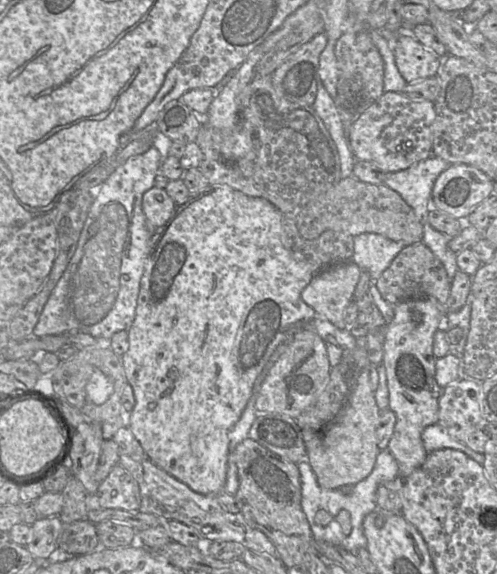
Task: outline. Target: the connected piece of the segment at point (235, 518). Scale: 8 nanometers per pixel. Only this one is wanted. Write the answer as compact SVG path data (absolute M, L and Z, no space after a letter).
M121 454L119 465L124 467L139 485L140 511L154 514L162 520L179 521L193 528L200 540L238 542L258 554L280 557L268 537L248 525L234 496L225 492L208 495L196 493L149 458L136 461L126 454Z

